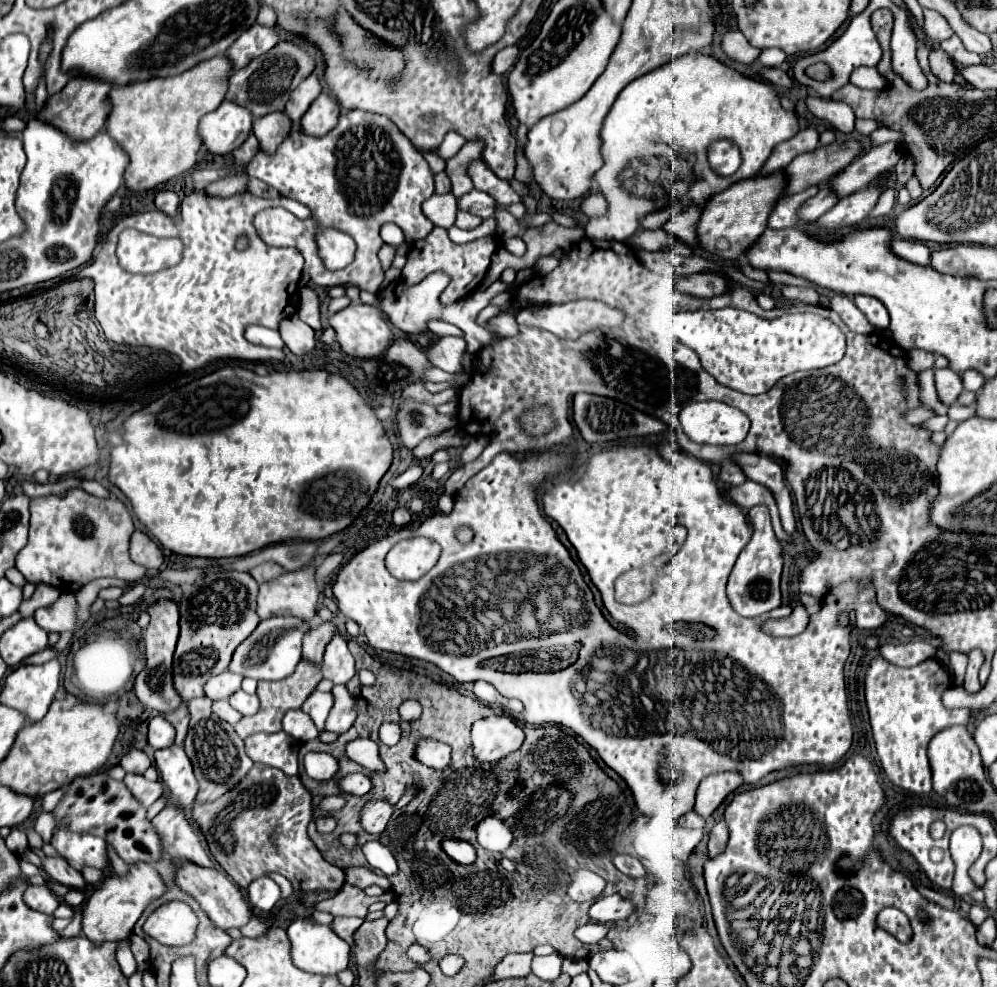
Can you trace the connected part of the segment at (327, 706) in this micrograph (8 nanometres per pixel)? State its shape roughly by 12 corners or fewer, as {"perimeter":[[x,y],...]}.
{"perimeter":[[314,691],[302,705],[318,727],[324,723],[332,709],[332,693]]}

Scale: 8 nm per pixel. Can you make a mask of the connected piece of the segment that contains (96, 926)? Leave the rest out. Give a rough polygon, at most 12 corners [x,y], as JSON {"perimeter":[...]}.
{"perimeter":[[152,863],[110,873],[82,909],[92,943],[122,941],[166,893]]}

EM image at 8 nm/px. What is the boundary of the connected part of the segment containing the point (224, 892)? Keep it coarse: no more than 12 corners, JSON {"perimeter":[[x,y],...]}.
{"perimeter":[[194,863],[176,883],[224,931],[240,929],[252,909],[218,869]]}

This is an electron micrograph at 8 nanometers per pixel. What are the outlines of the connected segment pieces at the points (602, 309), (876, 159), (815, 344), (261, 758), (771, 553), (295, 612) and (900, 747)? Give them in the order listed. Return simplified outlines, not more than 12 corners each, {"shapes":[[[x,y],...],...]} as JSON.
{"shapes":[[[600,301],[536,305],[516,315],[520,325],[576,339],[622,313]],[[882,143],[848,165],[832,187],[846,197],[870,185],[900,159],[898,143]],[[676,313],[674,335],[724,387],[770,391],[838,363],[836,323],[814,313]],[[284,731],[246,739],[254,763],[298,775],[299,742]],[[766,505],[748,511],[754,535],[728,597],[742,617],[782,603],[782,547]],[[316,565],[262,583],[260,619],[316,617]],[[872,659],[864,685],[874,743],[894,785],[932,791],[926,745],[972,727],[942,705],[950,671]]]}

